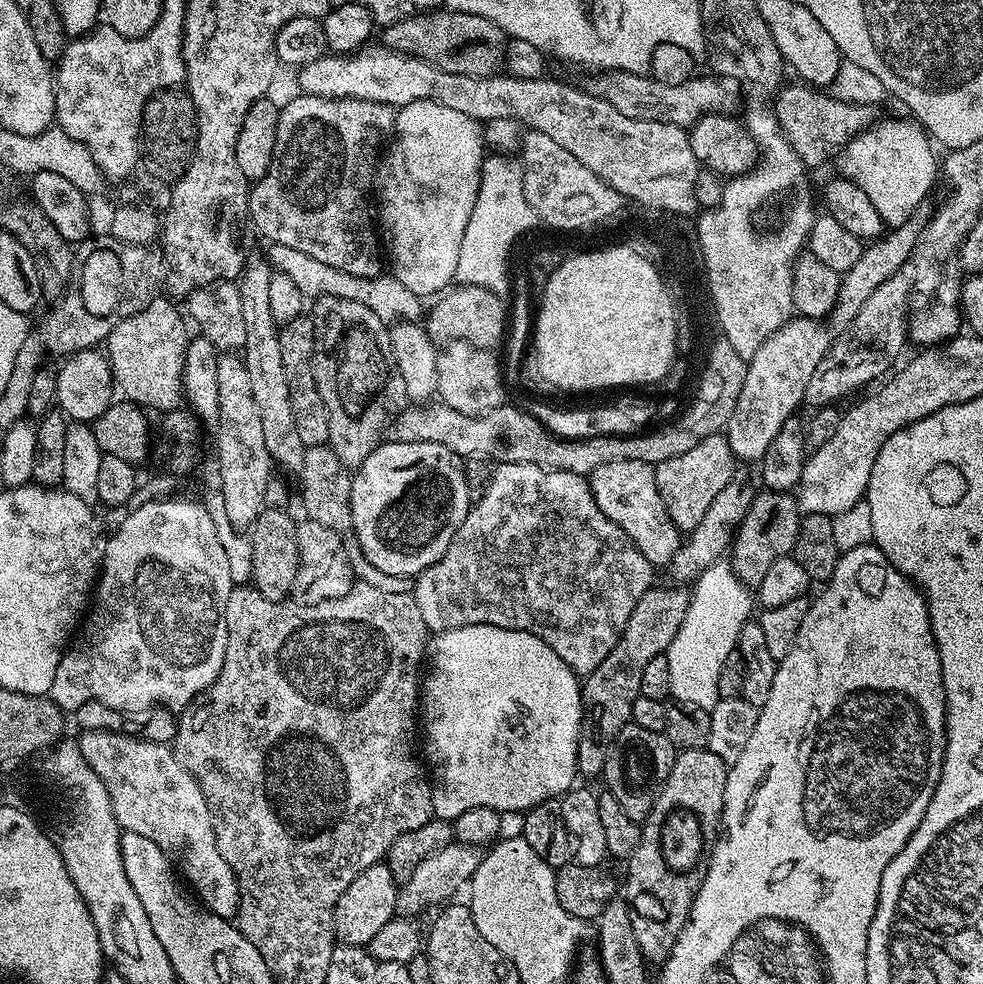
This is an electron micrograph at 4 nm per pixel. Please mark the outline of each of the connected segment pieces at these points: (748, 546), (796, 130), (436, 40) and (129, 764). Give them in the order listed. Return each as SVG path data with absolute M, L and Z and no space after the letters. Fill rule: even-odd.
M760 490L750 502L746 518L742 518L740 529L730 549L730 563L734 574L749 589L756 589L762 577L778 562L778 558L789 555L796 544L802 513L792 492L769 492Z
M795 83L789 88L781 87L775 93L774 115L780 123L782 135L787 138L790 146L798 154L798 158L802 158L802 162L809 169L815 170L828 155L831 157L845 144L849 144L857 133L871 127L877 119L878 112L875 107L847 104L844 101L835 100L827 91L819 87Z
M433 10L387 25L383 29L383 47L393 52L404 52L419 60L429 60L434 66L450 74L494 76L505 67L506 37L504 31L490 18L451 10Z
M90 730L78 736L82 758L102 778L110 794L114 818L123 831L142 834L160 846L173 865L178 866L199 901L209 911L231 921L240 901L238 882L230 862L218 850L212 811L198 782L181 766L169 745L126 733Z

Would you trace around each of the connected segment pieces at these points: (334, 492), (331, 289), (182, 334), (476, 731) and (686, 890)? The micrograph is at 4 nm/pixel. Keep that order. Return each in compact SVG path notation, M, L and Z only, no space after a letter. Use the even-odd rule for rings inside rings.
M325 444L307 445L298 480L301 480L302 506L305 510L305 517L329 527L343 538L343 548L347 550L347 557L350 558L350 566L357 581L370 586L378 586L378 590L386 590L386 594L406 594L412 591L414 584L409 577L382 574L382 570L378 570L378 566L374 566L374 562L370 562L370 558L366 558L366 554L362 554L358 540L353 533L353 516L349 506L350 490L352 489L351 475L331 447Z
M272 244L269 249L266 256L272 268L277 272L286 272L294 281L294 286L298 286L298 290L304 293L305 297L334 296L338 300L360 302L385 322L416 322L421 319L421 297L416 296L410 290L406 290L406 286L402 286L402 282L398 282L396 276L379 274L371 279L356 277L350 273L344 273L342 270L334 269L334 267L323 262L318 262L309 254L304 254L301 250L291 249L289 246Z
M152 299L138 314L130 314L130 318L114 326L106 341L106 355L119 395L145 410L157 408L157 413L163 414L177 411L184 400L184 363L190 328L185 313L181 309L179 312L171 299L160 299Z
M462 626L449 632L439 633L431 641L426 656L426 675L422 680L422 691L418 701L418 720L422 725L422 752L430 769L432 784L432 814L437 820L455 822L466 810L492 808L495 812L523 814L536 804L559 798L577 783L576 758L578 756L578 738L582 722L582 702L580 701L581 681L570 666L542 638L522 630L510 630L502 626Z
M707 747L677 751L674 766L660 787L650 814L642 822L638 846L626 861L628 881L625 884L623 881L622 888L628 891L626 901L634 937L649 965L663 965L674 950L674 942L678 942L678 934L682 934L686 926L694 898L708 872L708 851L717 839L721 827L720 816L724 813L728 770L729 765L724 764L722 758L718 758L718 754Z

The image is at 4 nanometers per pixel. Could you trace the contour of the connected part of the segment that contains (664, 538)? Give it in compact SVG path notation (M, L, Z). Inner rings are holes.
M641 460L606 462L602 466L598 466L598 470L594 470L591 476L587 477L587 482L592 487L594 502L598 502L598 510L602 510L602 514L606 514L606 518L610 518L610 522L614 522L630 537L634 546L638 546L638 550L642 550L642 554L653 566L671 565L674 554L682 543L682 533L679 528L674 526L674 522L658 494L656 470L653 465Z

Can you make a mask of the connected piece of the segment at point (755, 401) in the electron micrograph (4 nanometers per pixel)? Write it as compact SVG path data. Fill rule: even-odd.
M924 206L917 208L916 213L905 224L885 231L865 247L858 262L854 262L854 266L850 266L850 270L843 273L839 297L826 319L821 321L808 317L793 317L749 357L742 391L724 431L728 444L739 461L758 462L769 449L770 442L777 437L778 430L785 421L795 415L794 410L798 406L801 407L806 385L821 364L822 358L832 348L833 342L849 328L850 322L854 322L858 310L866 306L866 298L870 298L870 294L874 294L874 290L878 290L878 286L882 286L882 282L886 282L886 278L894 275L902 266L902 262L910 258L930 216L929 209L926 209Z

